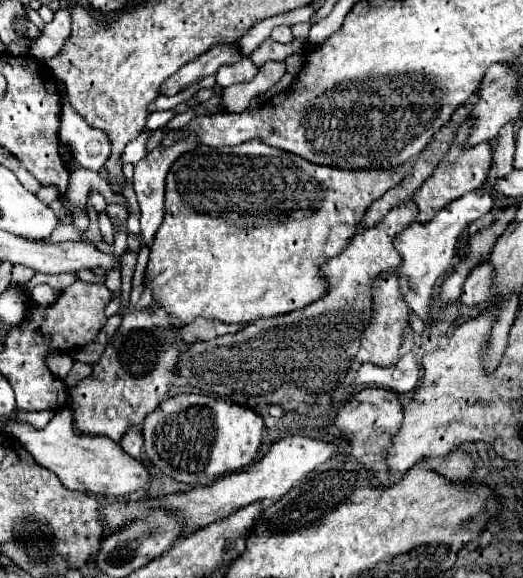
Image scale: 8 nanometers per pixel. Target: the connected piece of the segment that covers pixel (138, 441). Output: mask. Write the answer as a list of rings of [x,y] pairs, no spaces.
[[[137,425],[131,427],[131,429],[125,433],[125,437],[123,437],[123,441],[121,441],[121,447],[123,447],[123,451],[125,451],[127,455],[131,455],[131,457],[135,457],[135,459],[141,459],[143,437],[141,437]]]

